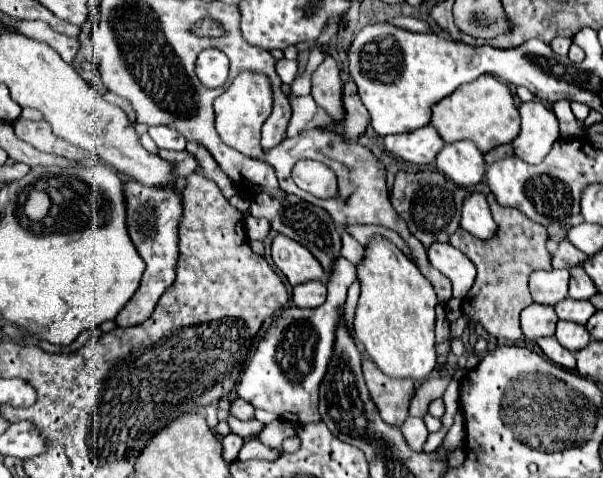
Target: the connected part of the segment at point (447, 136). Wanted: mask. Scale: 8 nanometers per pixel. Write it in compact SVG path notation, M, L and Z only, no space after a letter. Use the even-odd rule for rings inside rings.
M481 76L465 86L459 86L453 94L443 98L433 106L433 118L431 126L437 128L445 144L459 142L459 140L471 140L477 144L477 148L485 154L493 146L513 142L519 134L519 110L513 98L513 92L507 84L497 80L495 76Z

